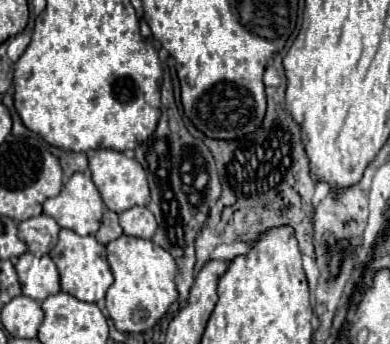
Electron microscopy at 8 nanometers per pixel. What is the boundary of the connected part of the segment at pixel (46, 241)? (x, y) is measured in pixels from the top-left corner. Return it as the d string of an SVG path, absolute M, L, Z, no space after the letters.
M49 215L31 217L23 223L19 223L18 237L27 245L28 251L37 257L48 254L57 243L59 225Z

